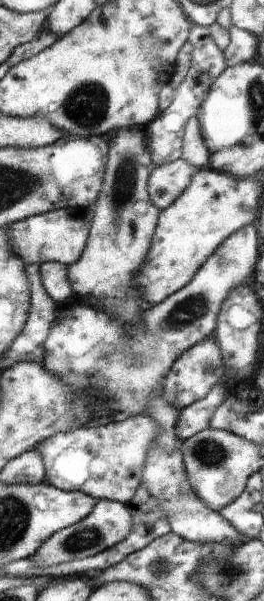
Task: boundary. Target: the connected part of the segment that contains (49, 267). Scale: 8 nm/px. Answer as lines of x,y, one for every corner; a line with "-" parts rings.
56,261
40,264
42,284
50,298
56,303
63,303
70,299
73,290
68,280
68,267

